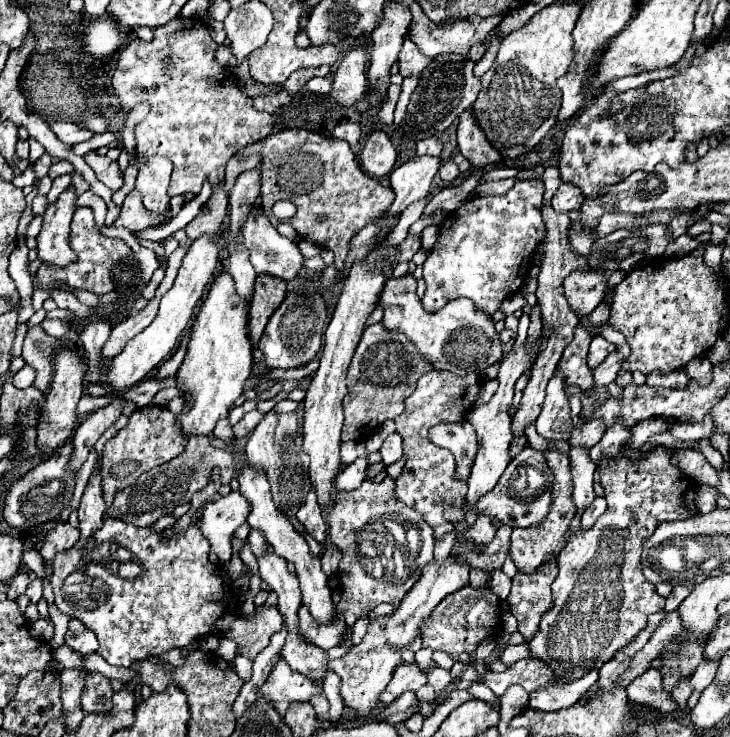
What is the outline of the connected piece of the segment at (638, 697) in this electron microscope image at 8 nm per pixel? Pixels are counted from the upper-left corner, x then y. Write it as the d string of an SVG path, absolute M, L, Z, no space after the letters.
M650 668L646 674L638 676L628 688L628 700L630 702L638 702L644 706L650 706L654 710L660 710L664 714L674 712L678 706L672 700L672 696L668 692L664 692L662 688L662 674L654 668Z

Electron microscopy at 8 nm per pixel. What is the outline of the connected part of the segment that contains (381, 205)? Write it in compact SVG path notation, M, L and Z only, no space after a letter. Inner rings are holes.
M286 128L286 130L278 132L278 134L270 134L266 140L246 146L240 154L244 154L244 156L260 154L262 156L262 200L260 200L260 208L268 216L270 224L278 226L280 222L288 222L290 226L296 228L300 238L314 240L318 246L332 250L334 256L336 256L336 270L338 272L344 272L344 262L346 262L346 256L350 252L352 238L366 224L370 224L372 220L378 220L390 208L392 198L394 198L392 188L386 188L378 180L374 180L368 174L364 174L364 170L360 168L354 152L350 150L350 146L346 142L336 140L332 136L326 136L326 134L310 132L306 128ZM278 200L290 200L298 208L296 218L278 220L272 214L272 206ZM322 214L328 216L324 222L318 220Z

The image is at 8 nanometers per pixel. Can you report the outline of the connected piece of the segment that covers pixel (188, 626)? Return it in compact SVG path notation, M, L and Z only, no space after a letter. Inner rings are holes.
M106 516L100 530L96 530L90 538L80 538L74 548L60 552L54 558L54 574L50 582L56 594L56 606L66 616L78 618L96 634L100 642L98 654L112 666L132 666L138 660L160 656L172 648L182 648L192 640L208 634L230 638L232 642L236 642L238 654L254 660L268 646L270 636L282 630L284 620L278 614L276 606L260 606L252 616L242 616L234 588L222 578L220 566L208 560L208 552L210 544L194 522L168 540L162 532L156 532L152 528L136 528L132 524ZM118 548L130 550L134 560L140 560L140 566L146 572L134 580L120 578L114 558Z

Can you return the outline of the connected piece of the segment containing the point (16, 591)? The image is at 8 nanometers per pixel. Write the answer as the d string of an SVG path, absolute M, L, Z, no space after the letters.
M18 572L12 582L10 582L10 590L8 590L8 598L16 600L18 596L22 596L26 592L26 586L30 584L30 574L28 572Z

